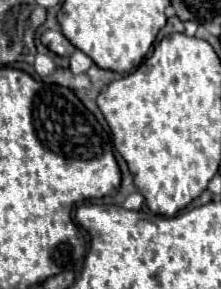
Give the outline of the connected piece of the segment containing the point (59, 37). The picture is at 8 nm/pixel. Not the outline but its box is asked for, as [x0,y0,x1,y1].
[41,30,75,56]

